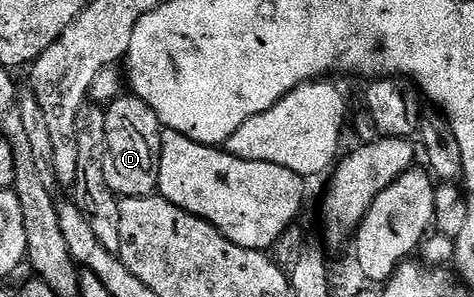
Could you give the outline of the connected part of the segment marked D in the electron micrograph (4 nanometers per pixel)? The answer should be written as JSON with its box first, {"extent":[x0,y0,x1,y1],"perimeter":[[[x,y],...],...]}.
{"extent":[104,96,162,199],"perimeter":[[[119,96],[105,107],[108,152],[104,156],[104,180],[119,199],[148,198],[158,189],[162,131],[156,112],[133,96]]]}

